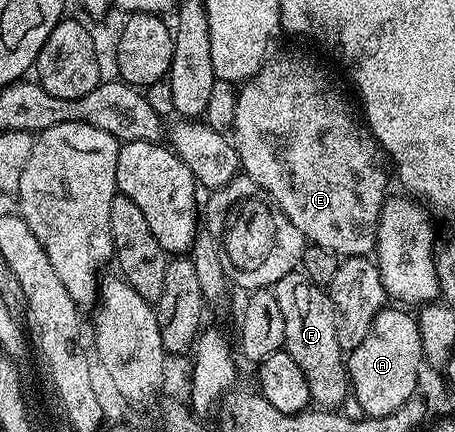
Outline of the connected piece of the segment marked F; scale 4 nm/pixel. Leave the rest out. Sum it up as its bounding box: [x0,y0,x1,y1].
[274,269,350,408]

